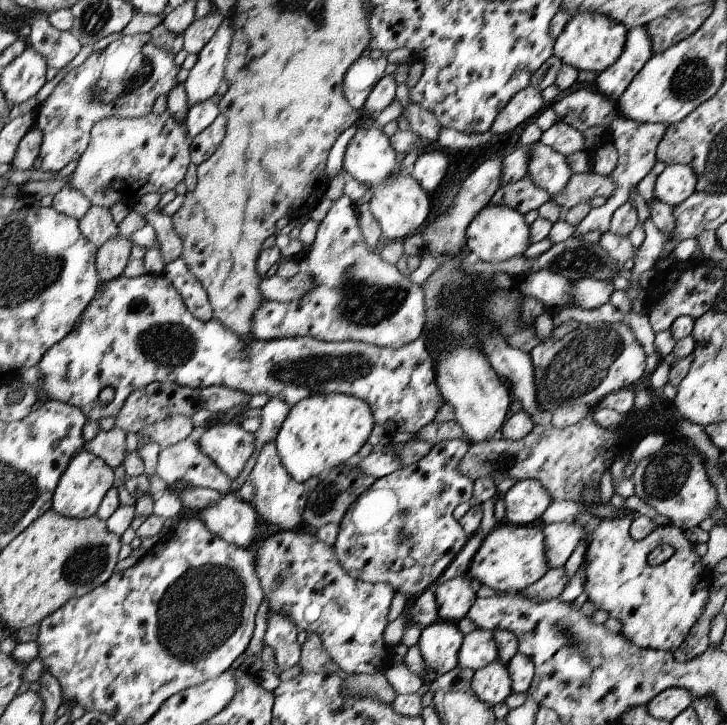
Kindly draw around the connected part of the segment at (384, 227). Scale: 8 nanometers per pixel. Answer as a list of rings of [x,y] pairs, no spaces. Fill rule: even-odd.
[[[409,170],[400,173],[394,180],[374,189],[372,197],[368,200],[370,212],[380,223],[384,242],[404,241],[416,233],[416,230],[426,222],[430,214],[430,197],[420,183],[409,173]]]

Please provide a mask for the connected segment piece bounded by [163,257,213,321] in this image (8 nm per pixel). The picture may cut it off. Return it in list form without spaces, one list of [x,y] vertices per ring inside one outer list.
[[[180,257],[178,260],[165,265],[165,274],[185,299],[185,305],[198,320],[209,321],[213,318],[213,305],[209,301],[208,290],[190,272],[186,261]]]

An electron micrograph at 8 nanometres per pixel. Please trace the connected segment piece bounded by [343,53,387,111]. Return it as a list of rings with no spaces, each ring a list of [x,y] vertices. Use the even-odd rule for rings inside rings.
[[[386,53],[377,59],[362,55],[350,65],[343,78],[343,95],[352,108],[363,108],[372,88],[384,76],[386,65]]]

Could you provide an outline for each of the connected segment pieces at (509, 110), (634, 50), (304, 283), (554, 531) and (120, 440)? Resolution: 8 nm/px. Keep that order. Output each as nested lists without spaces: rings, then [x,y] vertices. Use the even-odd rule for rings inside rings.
[[[530,85],[517,92],[498,112],[488,132],[492,135],[506,134],[540,114],[540,108],[548,106],[542,99],[541,92]]]
[[[646,27],[629,29],[624,50],[618,60],[595,79],[597,90],[616,104],[620,95],[652,55],[652,41]]]
[[[299,272],[289,279],[275,274],[262,280],[260,292],[264,300],[290,302],[300,300],[312,287],[312,279],[306,273]]]
[[[575,520],[542,526],[545,555],[550,569],[564,567],[576,545],[586,534]]]
[[[116,428],[100,430],[91,441],[85,443],[84,449],[102,457],[102,460],[115,470],[125,459],[127,435],[123,430]]]

